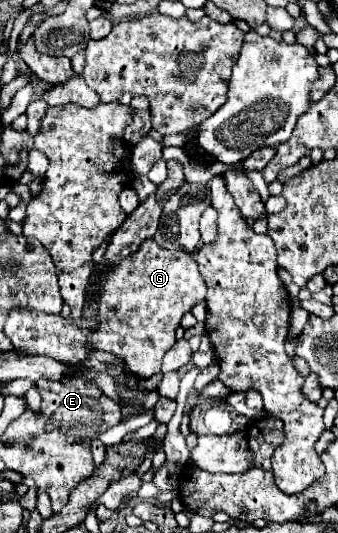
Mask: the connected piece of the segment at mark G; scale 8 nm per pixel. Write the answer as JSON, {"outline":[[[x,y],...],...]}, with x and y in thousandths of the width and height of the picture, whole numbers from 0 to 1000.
{"outline":[[[444,469],[432,477],[396,473],[379,484],[361,484],[337,495],[308,499],[290,514],[278,514],[266,529],[272,559],[254,563],[243,582],[243,600],[278,604],[278,619],[260,619],[260,642],[302,660],[337,664],[373,698],[408,709],[444,709],[473,698],[479,668],[521,645],[521,615],[533,612],[533,597],[609,555],[609,533],[586,510],[586,495],[562,473],[533,469]]]}

